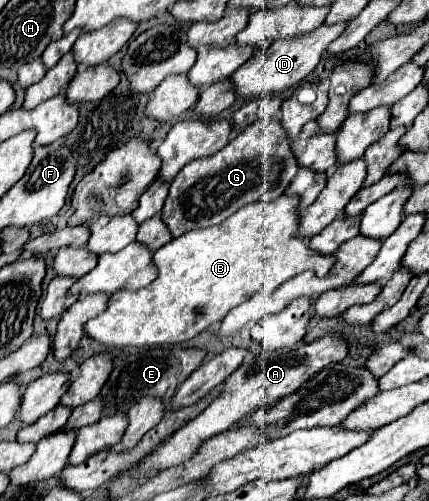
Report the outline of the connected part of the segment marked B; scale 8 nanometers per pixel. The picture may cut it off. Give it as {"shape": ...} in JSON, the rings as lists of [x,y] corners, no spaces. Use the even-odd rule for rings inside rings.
{"shape":[[[283,194],[269,202],[251,202],[217,226],[191,230],[159,248],[153,256],[157,280],[139,292],[115,292],[107,310],[85,324],[85,332],[107,346],[161,346],[195,338],[227,312],[249,300],[259,288],[279,288],[289,278],[313,270],[325,276],[335,256],[319,256],[297,236],[299,196]]]}

